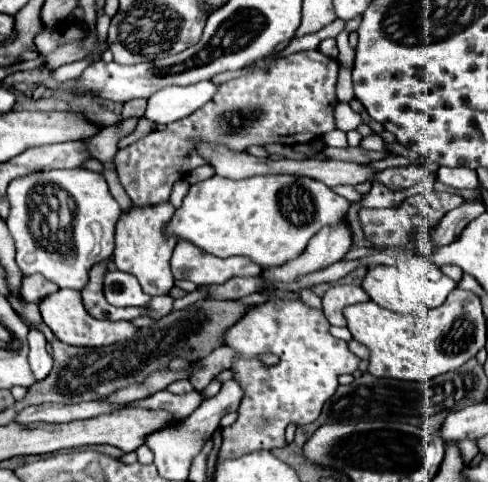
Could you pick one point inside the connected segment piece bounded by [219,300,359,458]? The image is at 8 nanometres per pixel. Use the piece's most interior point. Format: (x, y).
(310, 360)

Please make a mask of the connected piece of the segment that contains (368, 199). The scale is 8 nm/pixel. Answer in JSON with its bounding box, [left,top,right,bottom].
[361,184,407,208]

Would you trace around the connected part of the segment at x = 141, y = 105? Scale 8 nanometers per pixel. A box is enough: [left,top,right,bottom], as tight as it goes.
[118,100,145,122]

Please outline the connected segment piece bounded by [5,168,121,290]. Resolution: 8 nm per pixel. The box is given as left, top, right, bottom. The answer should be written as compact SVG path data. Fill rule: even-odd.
M73 168L73 170L49 170L49 172L33 172L23 178L17 178L11 182L9 190L9 218L5 220L17 248L17 266L25 276L29 274L43 274L49 280L53 280L59 288L73 288L81 290L87 280L89 280L89 270L105 262L113 256L115 248L115 224L121 216L121 208L115 202L115 198L109 192L109 186L103 178L103 174L89 172L85 168ZM39 184L55 184L69 192L69 196L75 200L75 216L73 216L73 248L69 254L59 254L59 252L45 252L41 246L37 246L33 234L29 232L29 218L31 218L31 208L29 208L29 194L35 186Z

